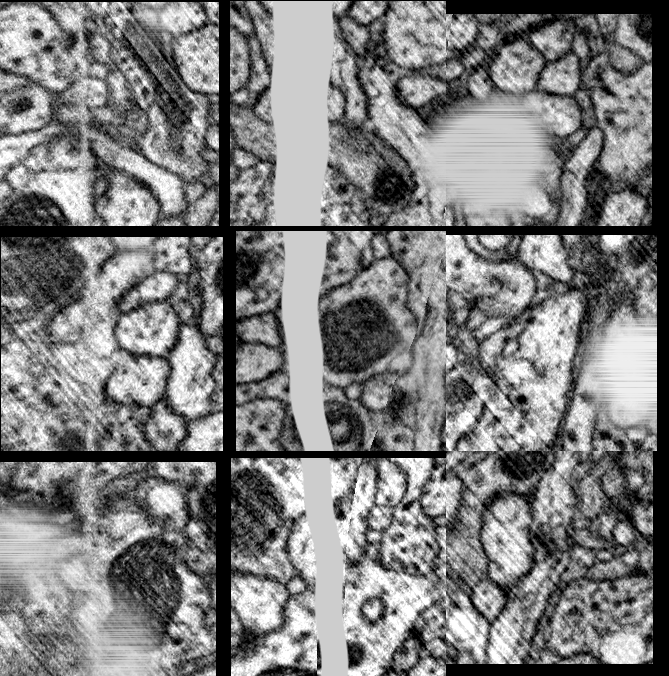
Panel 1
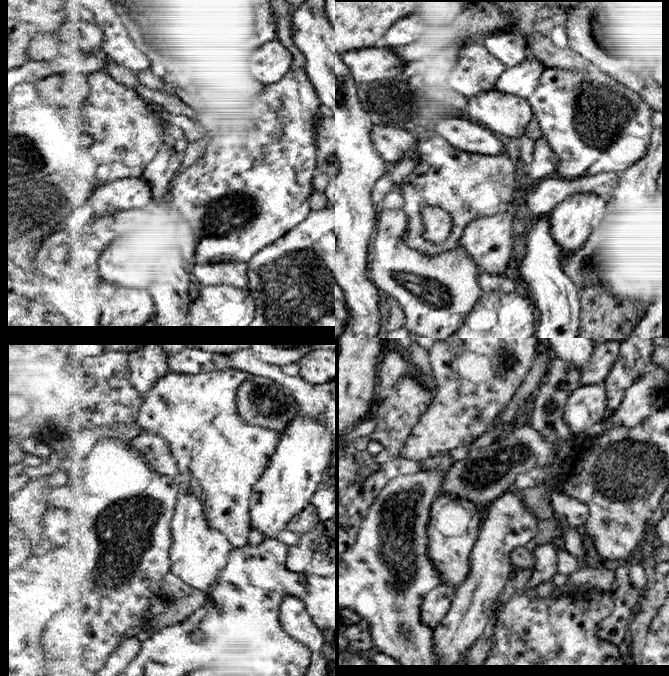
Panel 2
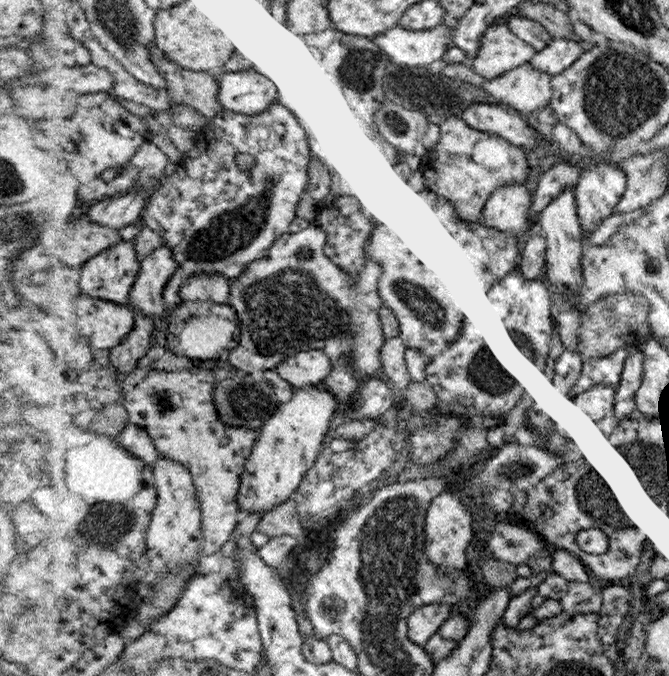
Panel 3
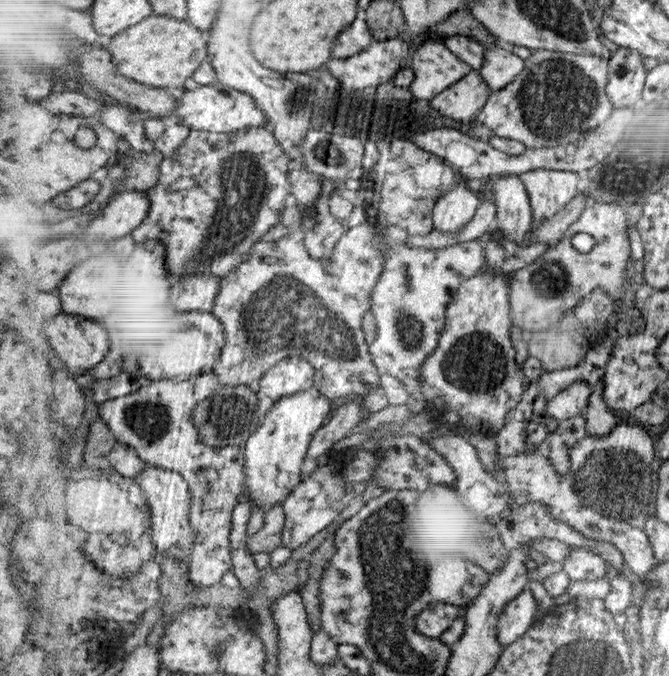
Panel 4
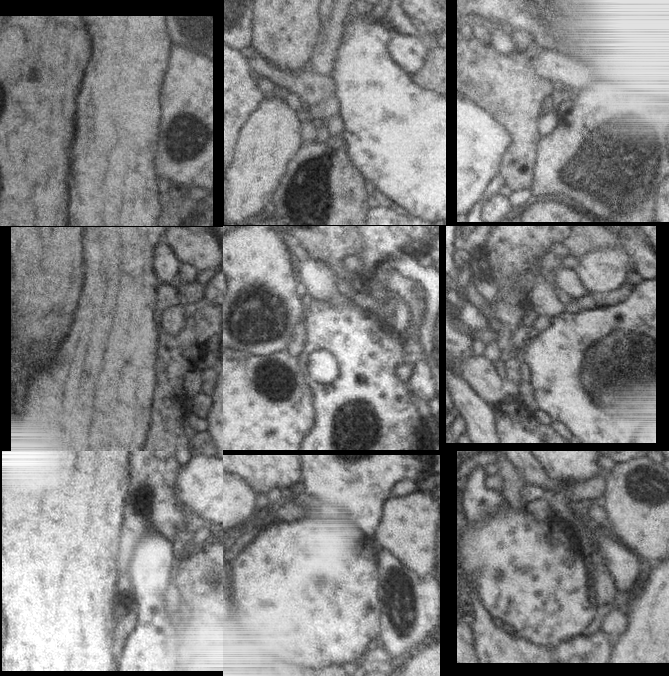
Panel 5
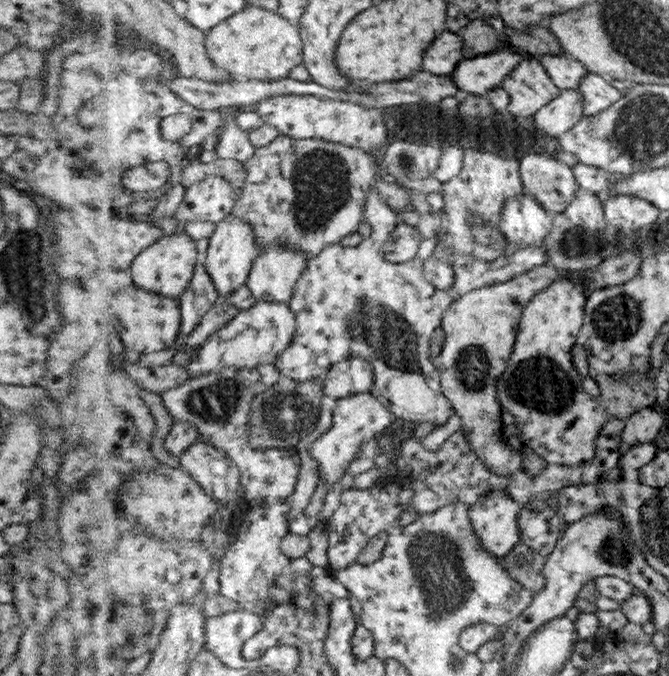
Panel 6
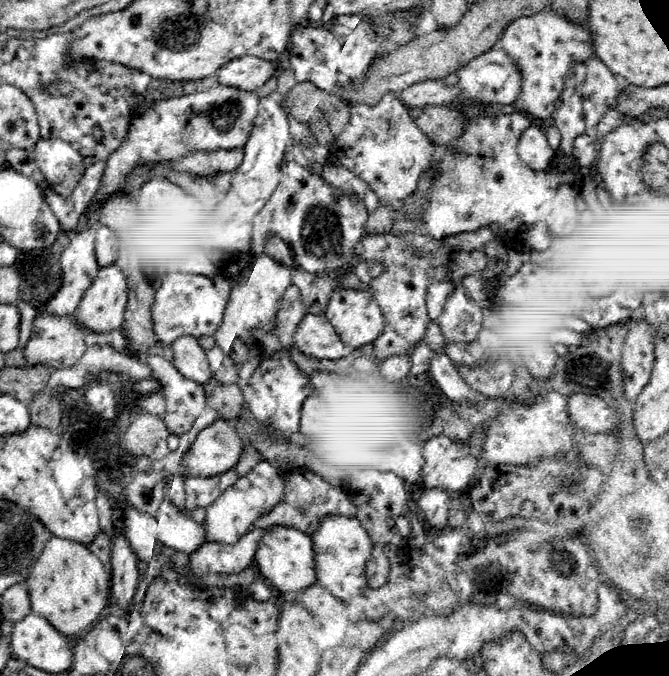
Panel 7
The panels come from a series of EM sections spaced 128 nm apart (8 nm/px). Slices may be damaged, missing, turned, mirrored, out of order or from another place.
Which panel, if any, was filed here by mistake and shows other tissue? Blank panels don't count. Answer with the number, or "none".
5

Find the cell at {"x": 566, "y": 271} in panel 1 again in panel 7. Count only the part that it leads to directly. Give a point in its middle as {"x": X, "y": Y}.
{"x": 101, "y": 307}

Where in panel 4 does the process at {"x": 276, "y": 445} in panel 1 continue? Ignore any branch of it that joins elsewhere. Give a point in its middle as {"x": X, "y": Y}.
{"x": 159, "y": 422}

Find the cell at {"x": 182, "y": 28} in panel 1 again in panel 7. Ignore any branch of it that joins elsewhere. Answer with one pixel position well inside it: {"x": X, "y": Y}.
{"x": 35, "y": 639}

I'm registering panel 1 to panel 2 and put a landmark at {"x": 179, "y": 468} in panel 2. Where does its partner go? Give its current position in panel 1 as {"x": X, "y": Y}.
{"x": 195, "y": 505}

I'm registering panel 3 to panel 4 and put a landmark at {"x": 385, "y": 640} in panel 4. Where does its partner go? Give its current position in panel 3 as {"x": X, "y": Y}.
{"x": 375, "y": 637}

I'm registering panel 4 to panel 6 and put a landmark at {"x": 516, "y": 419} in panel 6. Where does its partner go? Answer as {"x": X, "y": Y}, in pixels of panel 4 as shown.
{"x": 456, "y": 395}

